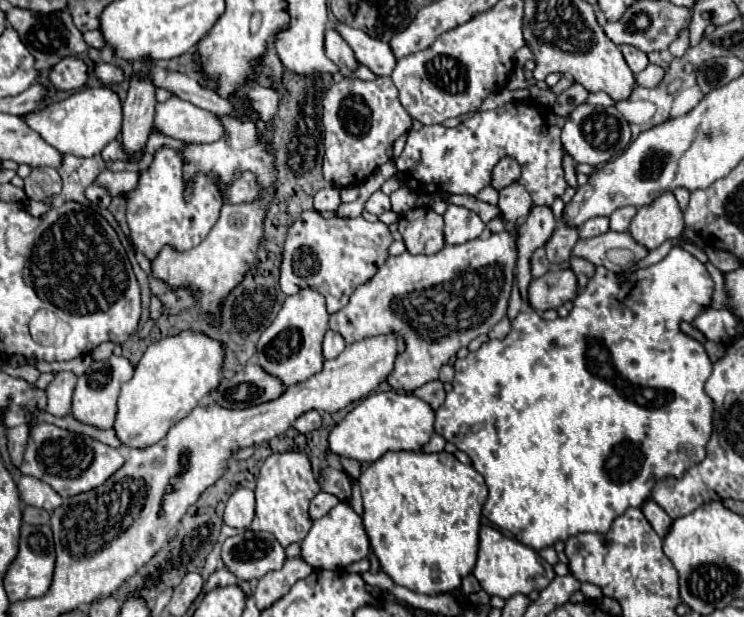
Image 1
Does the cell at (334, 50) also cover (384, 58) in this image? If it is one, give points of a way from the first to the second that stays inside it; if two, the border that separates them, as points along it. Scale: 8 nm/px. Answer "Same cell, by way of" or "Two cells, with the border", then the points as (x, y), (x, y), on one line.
Two cells, with the border (334, 26), (338, 30), (339, 35), (346, 40), (354, 51), (354, 56), (359, 65)

